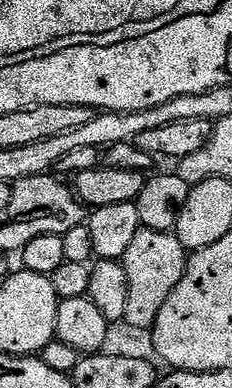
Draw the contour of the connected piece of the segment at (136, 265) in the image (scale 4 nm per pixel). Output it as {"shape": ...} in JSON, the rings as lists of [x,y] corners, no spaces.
{"shape":[[[140,230],[122,260],[126,269],[126,282],[130,285],[130,305],[126,305],[124,318],[127,326],[147,332],[156,324],[158,313],[162,313],[162,305],[166,305],[178,281],[182,281],[182,273],[186,273],[188,256],[189,252],[184,250],[182,241],[178,241],[173,232]]]}

